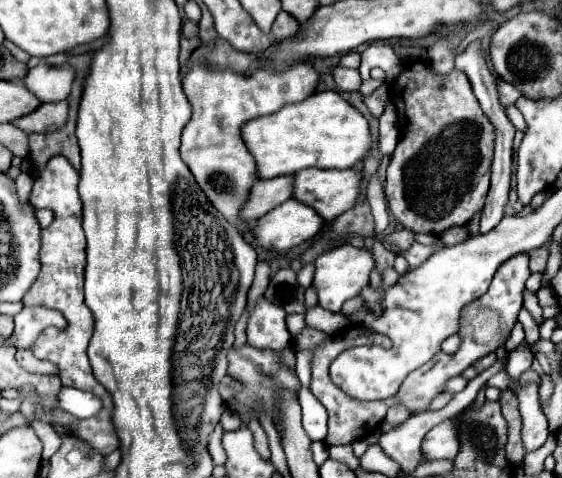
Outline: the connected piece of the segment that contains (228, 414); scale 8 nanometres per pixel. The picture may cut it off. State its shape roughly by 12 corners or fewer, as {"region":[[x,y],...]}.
{"region":[[224,410],[220,424],[224,430],[238,430],[242,420],[236,412]]}

